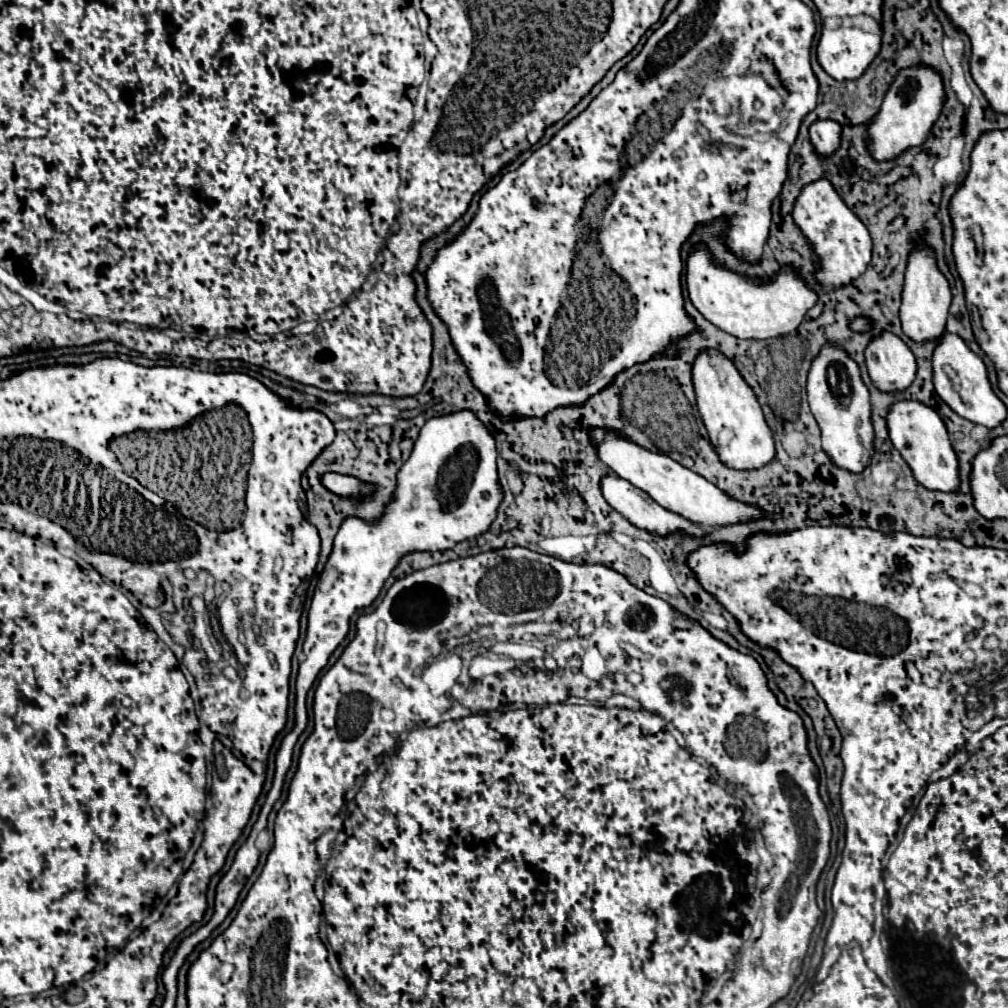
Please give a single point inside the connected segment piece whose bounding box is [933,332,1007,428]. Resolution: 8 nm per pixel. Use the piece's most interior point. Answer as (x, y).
(960, 378)

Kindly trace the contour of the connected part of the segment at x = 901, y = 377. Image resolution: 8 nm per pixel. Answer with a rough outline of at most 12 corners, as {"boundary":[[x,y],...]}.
{"boundary":[[891,332],[865,350],[881,392],[905,392],[915,380],[911,350]]}

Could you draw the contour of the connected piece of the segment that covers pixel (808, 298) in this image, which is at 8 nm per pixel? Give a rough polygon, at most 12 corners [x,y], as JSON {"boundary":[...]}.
{"boundary":[[687,260],[695,308],[737,338],[793,332],[817,294],[791,266],[771,282]]}

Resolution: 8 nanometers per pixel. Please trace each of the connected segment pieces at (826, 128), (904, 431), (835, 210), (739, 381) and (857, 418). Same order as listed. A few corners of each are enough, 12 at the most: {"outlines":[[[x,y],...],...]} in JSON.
{"outlines":[[[817,120],[809,140],[817,156],[831,156],[841,144],[841,124]],[[915,400],[887,414],[893,446],[915,480],[959,492],[945,424]],[[827,178],[801,188],[793,220],[813,276],[843,288],[871,262],[871,236]],[[717,350],[693,364],[697,408],[727,468],[775,460],[753,390]],[[845,350],[807,378],[827,458],[861,474],[873,456],[869,390]]]}

